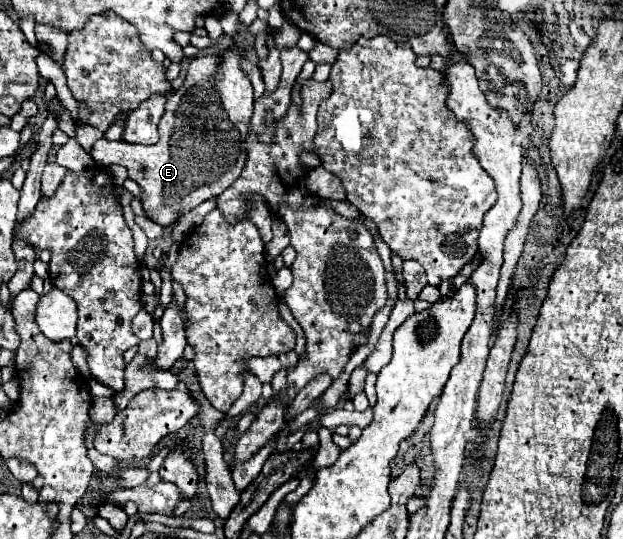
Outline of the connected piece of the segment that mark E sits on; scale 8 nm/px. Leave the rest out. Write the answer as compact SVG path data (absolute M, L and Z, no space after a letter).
M241 38L223 54L217 52L191 60L183 86L167 98L157 144L141 146L101 138L91 148L95 164L119 164L129 170L129 176L143 188L141 202L151 220L159 222L167 206L189 212L207 198L219 196L239 178L247 158L245 138L253 114L253 86L239 66L239 56L245 56L249 50L251 46Z

